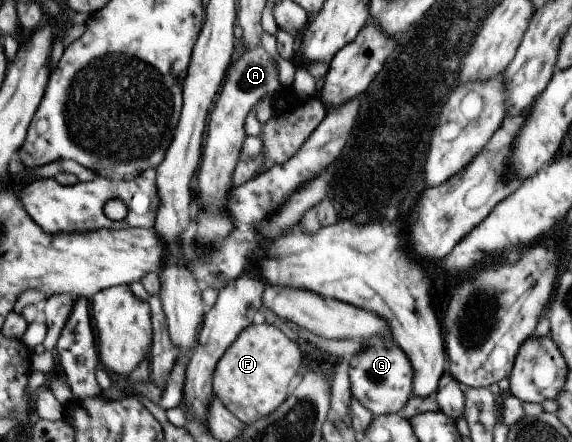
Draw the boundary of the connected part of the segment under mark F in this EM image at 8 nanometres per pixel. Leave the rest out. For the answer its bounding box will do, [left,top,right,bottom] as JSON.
[213,320,303,426]

